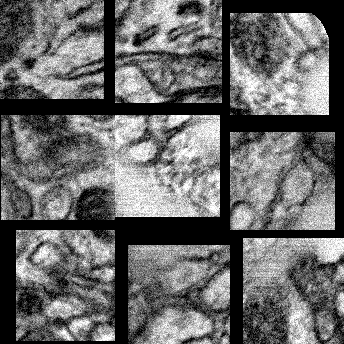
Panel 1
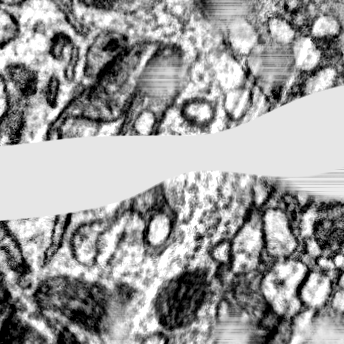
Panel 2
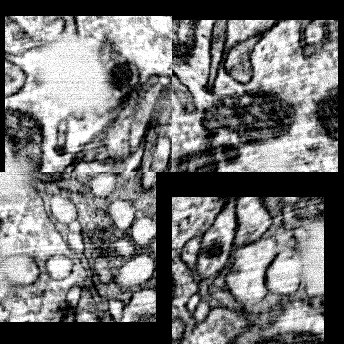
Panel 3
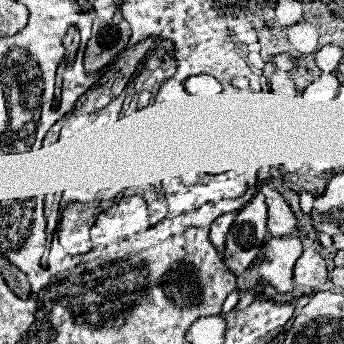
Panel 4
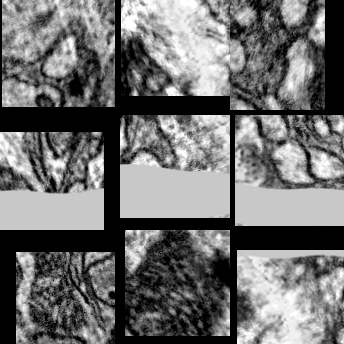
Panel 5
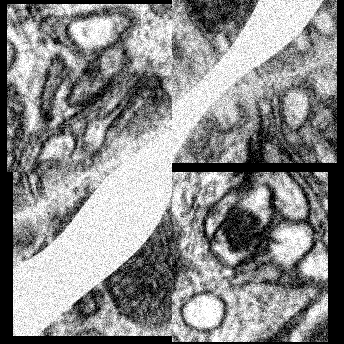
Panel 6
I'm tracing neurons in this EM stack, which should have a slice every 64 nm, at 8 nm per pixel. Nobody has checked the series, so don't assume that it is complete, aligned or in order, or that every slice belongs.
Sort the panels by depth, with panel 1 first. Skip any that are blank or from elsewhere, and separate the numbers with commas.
1, 2, 3, 4, 5, 6

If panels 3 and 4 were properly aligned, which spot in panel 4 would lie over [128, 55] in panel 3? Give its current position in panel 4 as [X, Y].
[121, 15]

